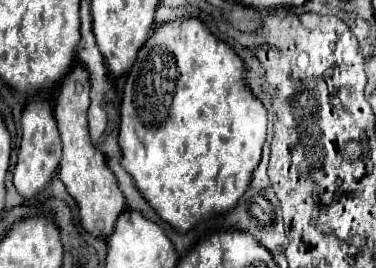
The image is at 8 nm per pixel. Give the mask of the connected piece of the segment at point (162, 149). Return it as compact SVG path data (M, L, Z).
M175 18L171 22L159 24L153 30L153 36L137 52L137 60L133 64L133 70L129 72L129 76L125 80L123 100L121 100L119 146L121 146L121 152L123 152L125 170L133 176L133 180L135 180L137 188L141 190L143 198L161 216L161 220L165 220L167 224L171 224L179 232L187 232L197 220L201 220L205 216L211 216L211 214L231 210L237 204L237 200L245 194L245 190L251 182L253 170L257 168L257 164L261 160L261 148L265 144L265 132L267 132L267 110L265 110L263 102L247 86L245 62L237 56L237 52L227 42L223 42L215 34L211 34L211 30L205 26L205 22L201 22L197 18Z

